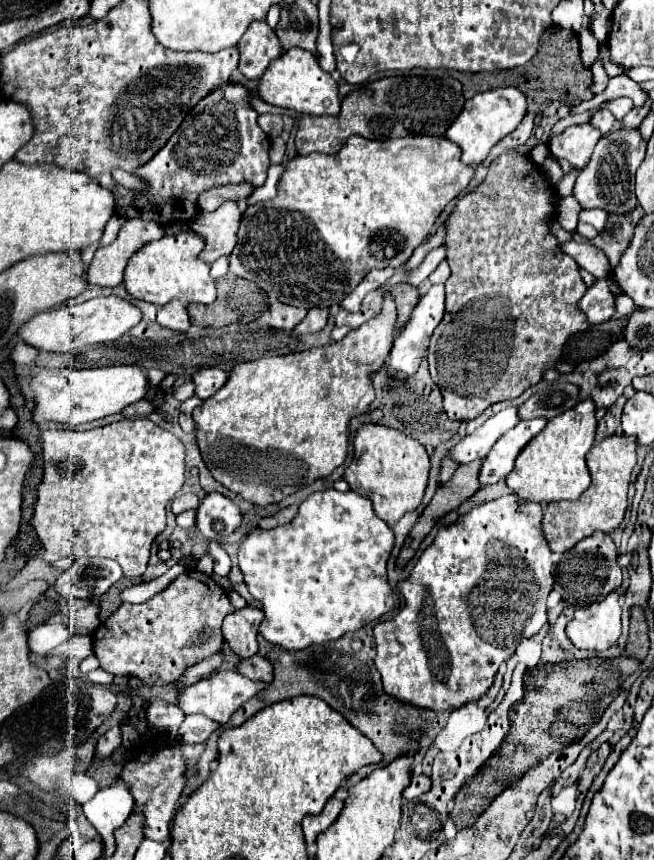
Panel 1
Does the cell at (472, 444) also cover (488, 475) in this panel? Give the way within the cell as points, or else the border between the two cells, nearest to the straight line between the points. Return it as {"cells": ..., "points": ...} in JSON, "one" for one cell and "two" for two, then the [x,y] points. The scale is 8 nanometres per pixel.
{"cells":"two","points":[[484,458],[489,454],[489,451],[491,451],[493,445],[496,445],[497,441],[505,433],[507,433],[507,431],[514,429],[522,420]]}

